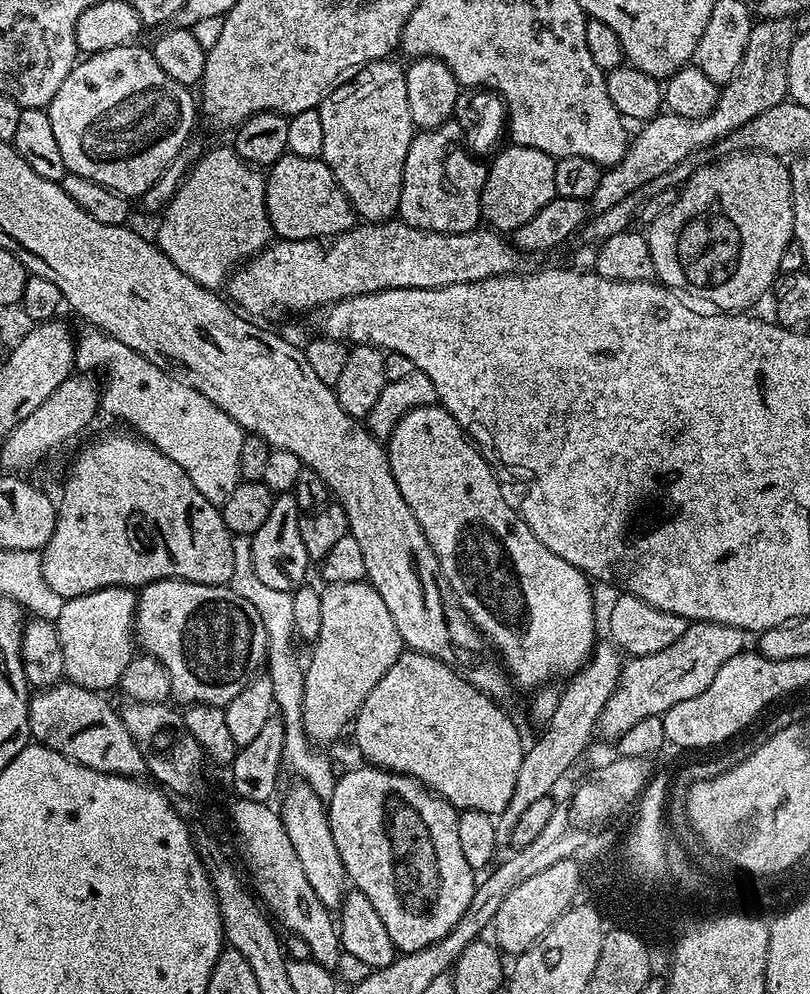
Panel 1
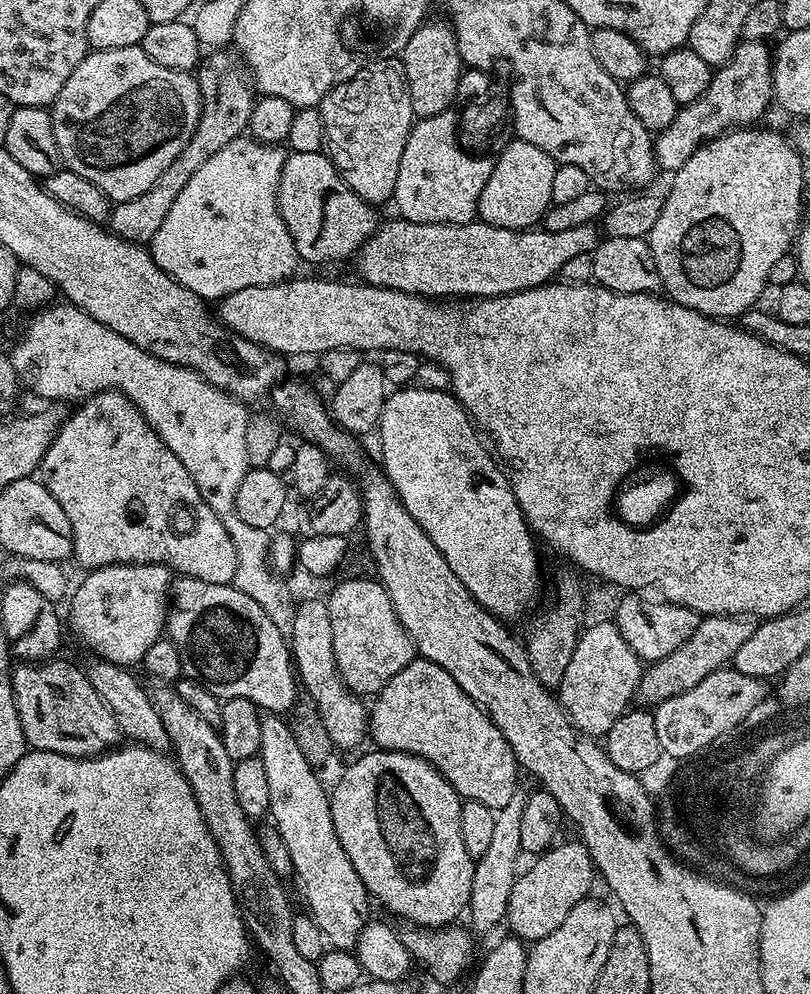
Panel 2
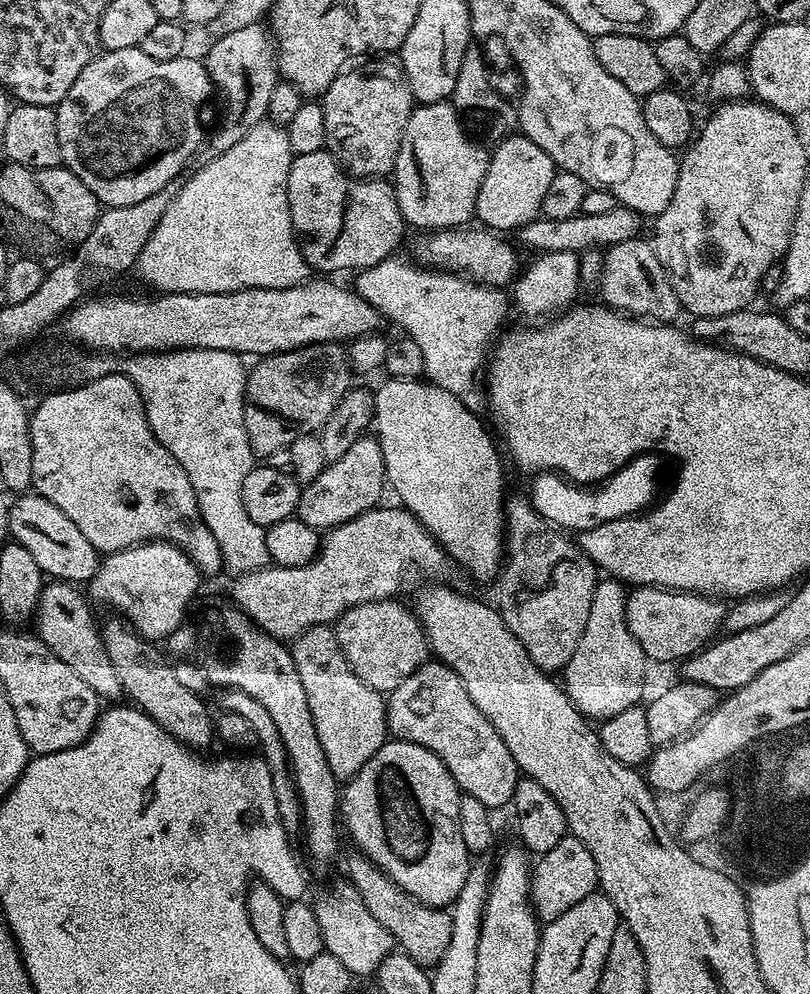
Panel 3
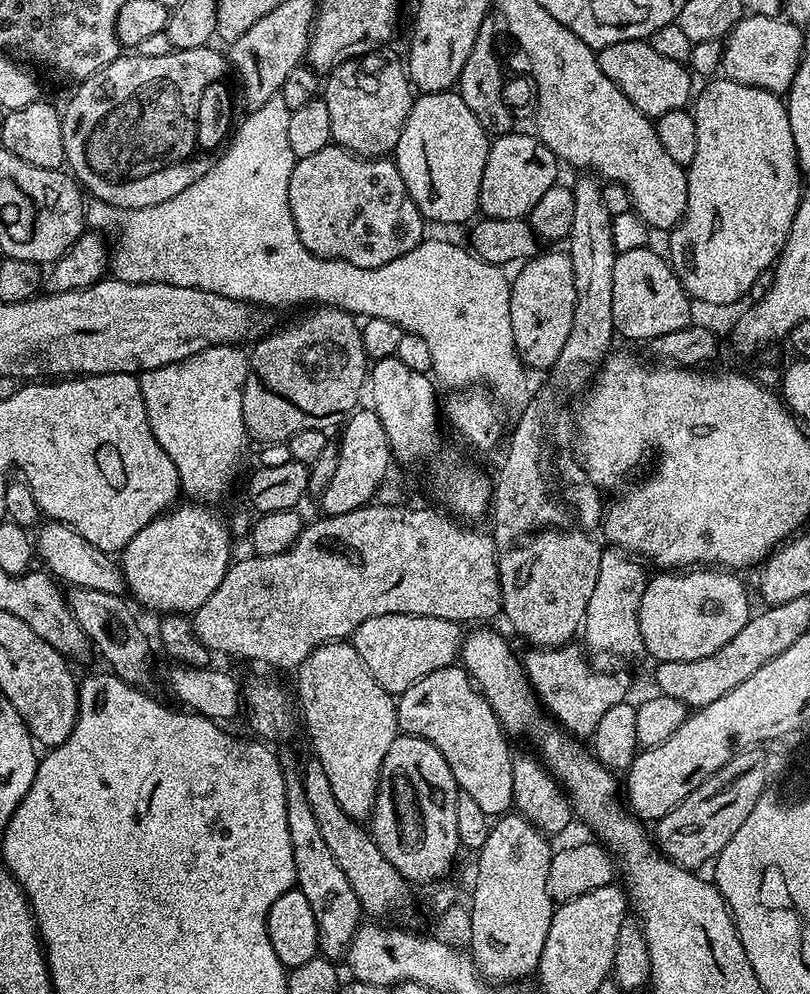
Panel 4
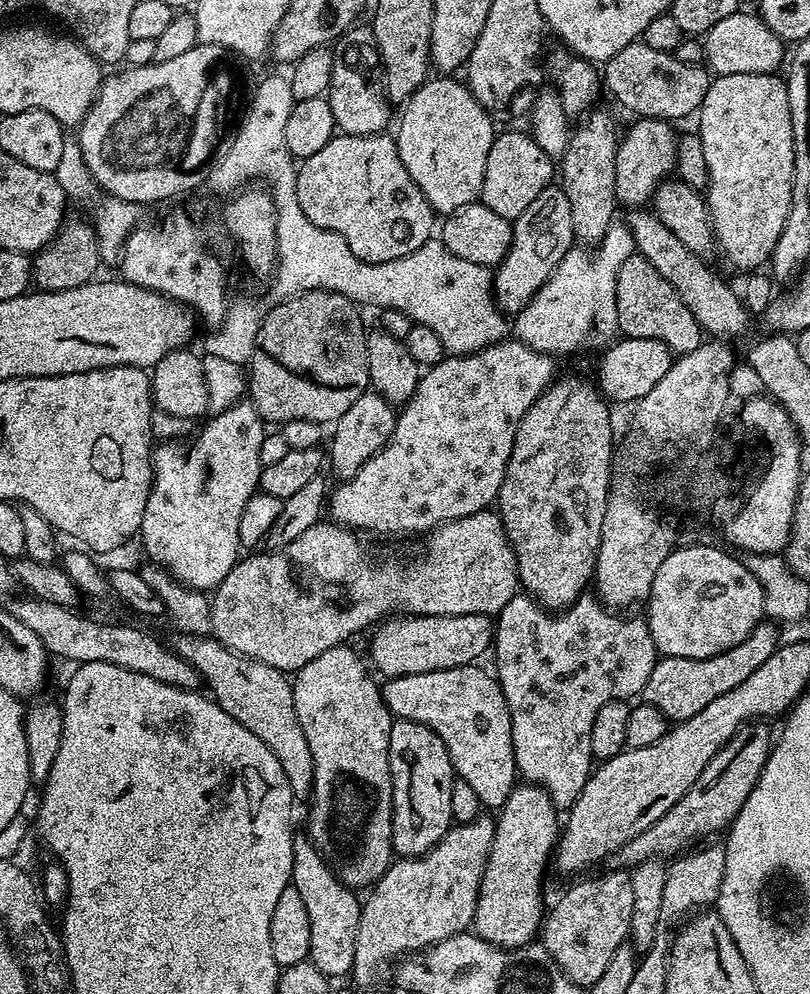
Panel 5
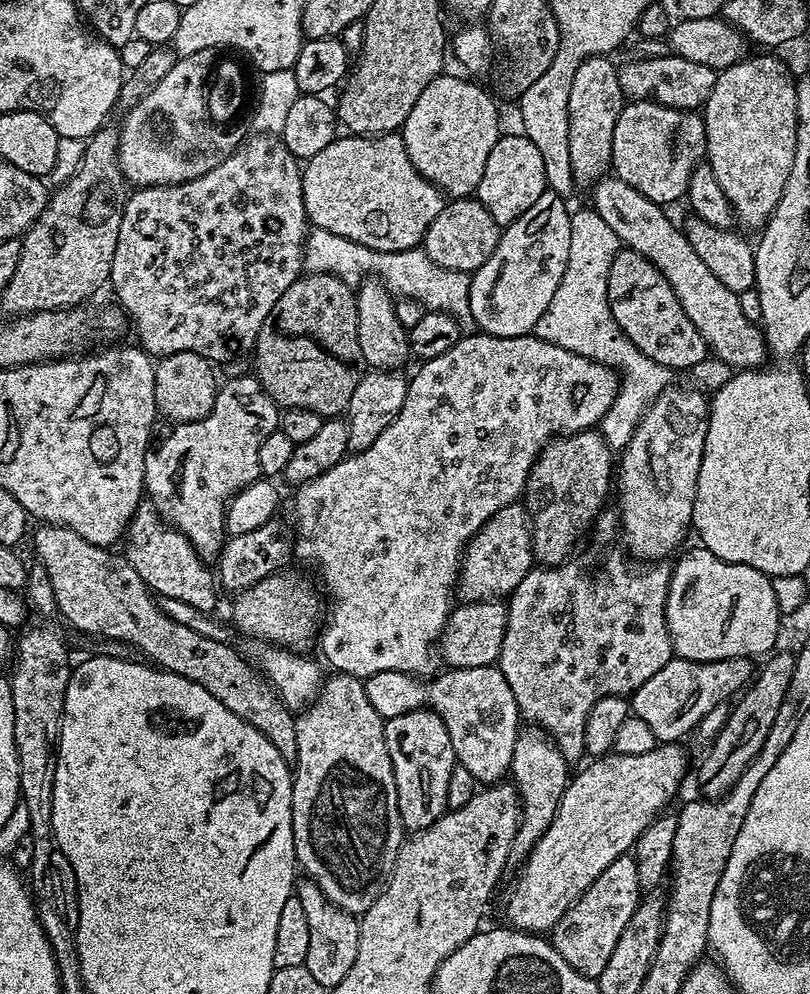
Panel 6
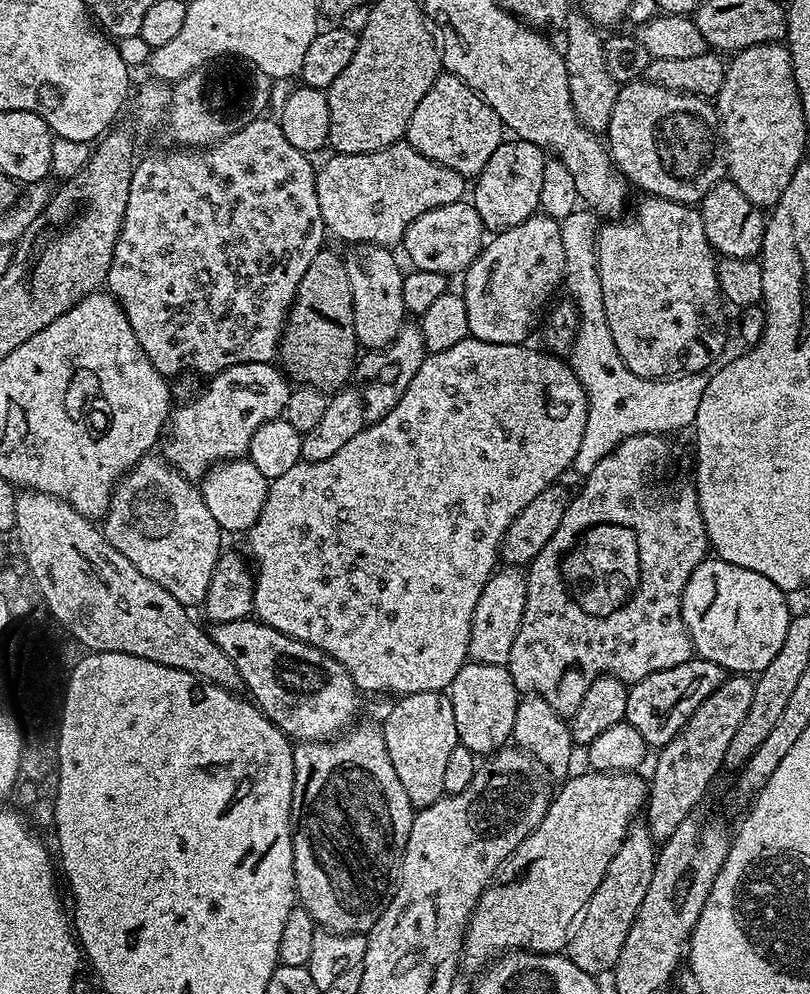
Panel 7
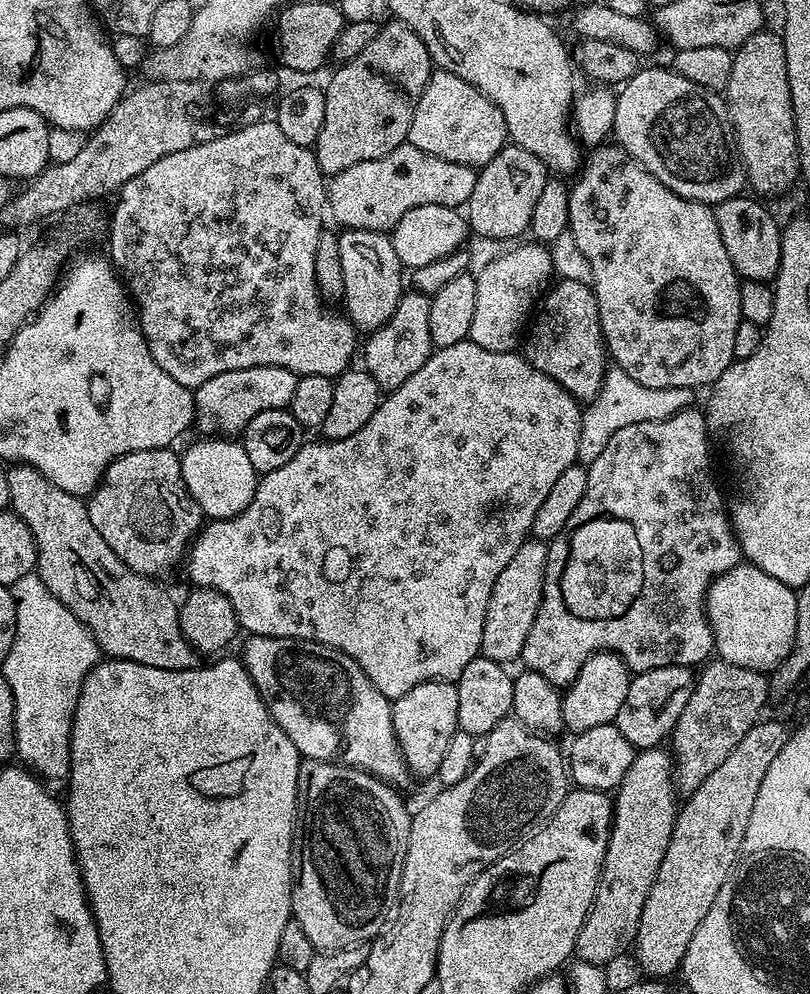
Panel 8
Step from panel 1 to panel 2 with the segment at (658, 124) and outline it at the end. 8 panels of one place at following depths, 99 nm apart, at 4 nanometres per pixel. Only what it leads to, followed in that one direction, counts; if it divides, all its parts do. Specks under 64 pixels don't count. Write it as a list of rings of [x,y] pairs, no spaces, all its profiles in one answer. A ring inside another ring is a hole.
[[[741,39],[734,54],[726,64],[719,65],[712,73],[710,86],[706,86],[706,94],[694,102],[683,105],[677,112],[674,122],[666,126],[664,132],[655,137],[656,162],[668,174],[675,174],[682,162],[694,154],[703,144],[722,136],[729,130],[746,128],[755,125],[764,116],[768,107],[773,107],[772,94],[772,61],[773,49],[765,41]]]

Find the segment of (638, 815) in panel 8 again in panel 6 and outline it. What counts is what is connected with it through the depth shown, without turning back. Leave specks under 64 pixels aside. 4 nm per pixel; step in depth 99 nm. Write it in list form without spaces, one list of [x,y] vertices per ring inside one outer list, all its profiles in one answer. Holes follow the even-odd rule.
[[[631,855],[619,856],[585,892],[575,900],[562,914],[562,918],[552,927],[550,943],[556,947],[558,954],[570,962],[572,969],[583,976],[598,978],[602,970],[606,970],[606,962],[610,962],[610,954],[614,954],[614,945],[626,930],[626,922],[630,922],[630,914],[634,914],[640,905],[642,889],[638,882],[638,866]]]

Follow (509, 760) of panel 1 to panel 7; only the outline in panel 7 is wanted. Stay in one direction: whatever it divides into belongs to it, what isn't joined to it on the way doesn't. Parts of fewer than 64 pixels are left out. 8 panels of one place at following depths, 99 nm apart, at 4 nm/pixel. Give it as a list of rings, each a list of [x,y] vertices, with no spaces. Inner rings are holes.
[[[475,662],[464,664],[454,678],[450,695],[458,738],[460,743],[465,744],[472,752],[498,752],[512,740],[518,693],[514,686],[514,678],[510,678],[505,665]]]

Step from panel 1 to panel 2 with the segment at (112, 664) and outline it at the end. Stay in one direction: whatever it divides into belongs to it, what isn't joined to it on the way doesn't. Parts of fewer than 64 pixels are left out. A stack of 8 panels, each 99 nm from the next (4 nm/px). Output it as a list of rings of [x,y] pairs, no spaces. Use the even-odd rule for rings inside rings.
[[[111,564],[105,568],[94,568],[71,593],[72,605],[66,612],[66,620],[72,623],[76,636],[89,648],[93,657],[111,664],[139,665],[150,646],[158,642],[166,632],[166,617],[170,607],[170,585],[173,573],[165,564]]]

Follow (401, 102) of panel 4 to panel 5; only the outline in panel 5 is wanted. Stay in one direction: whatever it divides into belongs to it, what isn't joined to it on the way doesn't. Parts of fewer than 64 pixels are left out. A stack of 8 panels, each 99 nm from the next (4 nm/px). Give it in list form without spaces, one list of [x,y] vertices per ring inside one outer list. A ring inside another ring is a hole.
[[[371,43],[368,44],[344,44],[335,45],[332,57],[334,58],[334,70],[330,74],[330,86],[326,98],[330,102],[330,110],[334,110],[334,122],[337,129],[346,136],[374,136],[385,131],[388,124],[388,107],[390,101],[381,85],[372,77],[372,71],[377,71],[380,62],[380,53]]]

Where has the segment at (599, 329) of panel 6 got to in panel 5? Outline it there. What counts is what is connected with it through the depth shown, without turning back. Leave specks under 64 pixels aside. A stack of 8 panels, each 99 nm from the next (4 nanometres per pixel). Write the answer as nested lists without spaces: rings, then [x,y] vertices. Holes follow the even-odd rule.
[[[620,222],[608,228],[594,250],[574,246],[558,262],[554,274],[546,278],[542,290],[530,298],[530,302],[514,316],[514,336],[530,350],[538,350],[553,358],[561,358],[567,352],[576,352],[596,331],[600,336],[617,335],[618,306],[616,283],[618,270],[626,258],[636,252],[636,243],[627,223]]]

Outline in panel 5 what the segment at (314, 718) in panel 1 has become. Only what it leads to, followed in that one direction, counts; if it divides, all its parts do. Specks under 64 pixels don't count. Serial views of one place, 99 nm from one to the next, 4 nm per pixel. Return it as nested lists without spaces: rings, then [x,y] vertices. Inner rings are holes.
[[[482,614],[409,615],[408,620],[400,619],[404,618],[389,619],[387,622],[381,623],[371,633],[373,636],[370,664],[377,673],[380,671],[384,678],[426,674],[434,670],[446,670],[447,668],[476,664],[479,661],[479,656],[487,648],[489,651],[494,644],[493,621]]]

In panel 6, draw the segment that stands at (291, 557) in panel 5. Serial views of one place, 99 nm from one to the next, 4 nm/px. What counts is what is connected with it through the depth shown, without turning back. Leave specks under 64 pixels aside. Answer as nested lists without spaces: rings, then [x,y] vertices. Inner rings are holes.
[[[523,503],[502,506],[502,510],[494,513],[468,541],[458,577],[459,599],[471,602],[507,598],[518,586],[518,582],[526,578],[526,574],[533,566],[532,529]],[[273,574],[250,585],[235,597],[232,604],[232,620],[235,631],[244,638],[267,642],[278,648],[286,648],[301,654],[317,643],[322,627],[322,596],[315,583],[307,584],[296,576]]]

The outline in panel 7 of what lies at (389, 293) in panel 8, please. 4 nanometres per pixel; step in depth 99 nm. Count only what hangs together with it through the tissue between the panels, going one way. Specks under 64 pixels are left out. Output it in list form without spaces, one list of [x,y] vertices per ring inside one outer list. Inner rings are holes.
[[[353,244],[343,253],[346,274],[350,278],[350,294],[354,298],[354,334],[357,345],[364,350],[385,348],[406,323],[406,313],[402,302],[402,282],[405,273],[400,272],[400,264],[391,247],[383,244]]]

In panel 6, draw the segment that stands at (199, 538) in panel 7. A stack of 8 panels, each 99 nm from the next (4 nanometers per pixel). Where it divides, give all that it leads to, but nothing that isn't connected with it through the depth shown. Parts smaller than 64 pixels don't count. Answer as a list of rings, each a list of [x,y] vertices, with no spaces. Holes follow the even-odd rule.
[[[140,503],[122,537],[123,544],[123,555],[130,566],[138,570],[138,578],[142,578],[142,582],[146,582],[153,593],[166,598],[182,598],[182,602],[190,602],[190,606],[209,614],[217,611],[218,580],[213,569],[212,572],[208,569],[211,567],[196,552],[194,545],[177,528],[162,519],[151,503]]]

